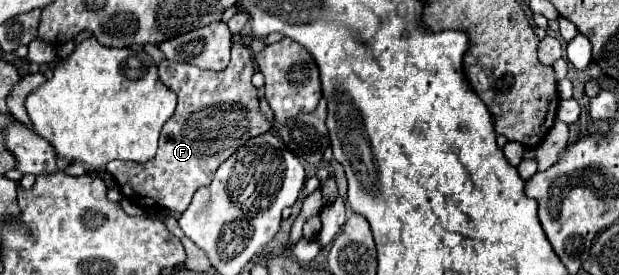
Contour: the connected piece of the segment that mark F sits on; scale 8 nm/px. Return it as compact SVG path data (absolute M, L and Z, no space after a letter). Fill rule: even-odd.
M234 44L232 60L226 70L210 72L182 62L160 62L160 80L176 92L178 106L174 116L164 124L158 154L146 164L112 160L106 170L116 178L120 192L136 206L158 206L182 214L200 186L212 182L212 174L228 160L238 146L256 134L270 130L258 108L258 92L252 86L252 54L244 44Z

